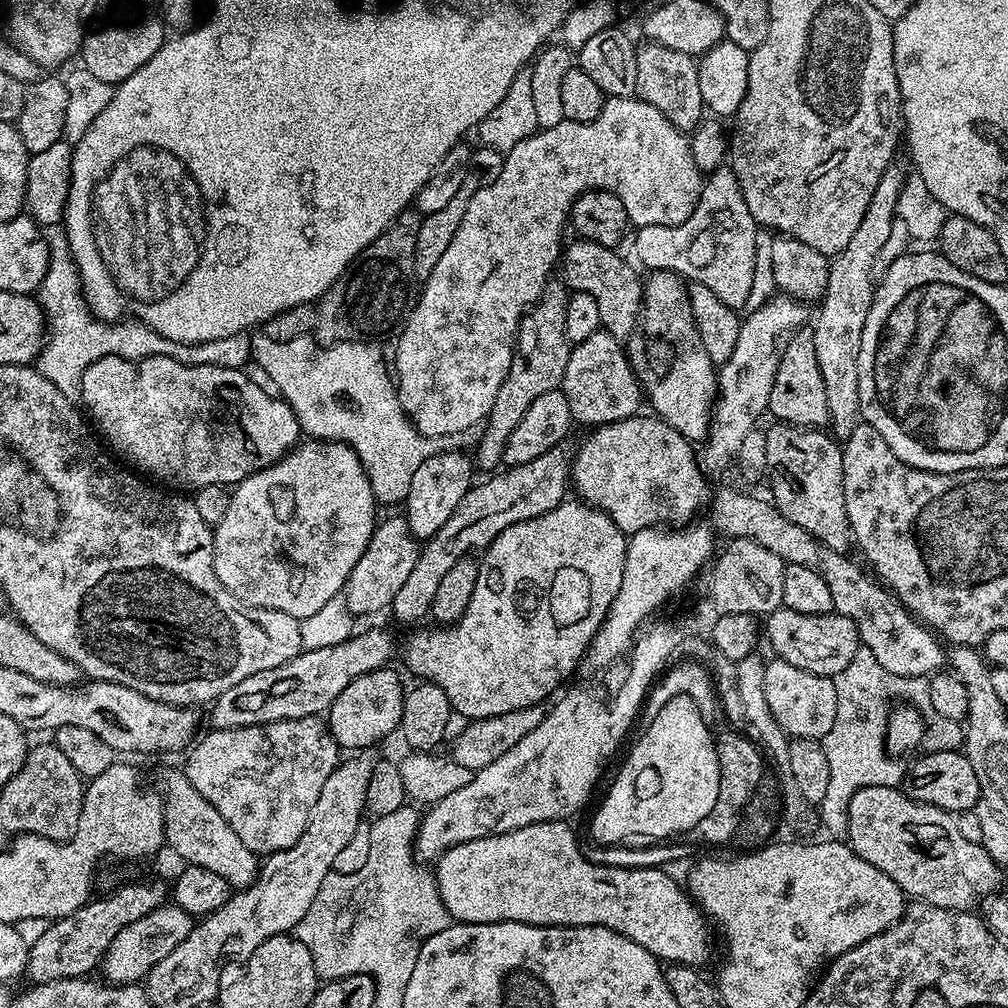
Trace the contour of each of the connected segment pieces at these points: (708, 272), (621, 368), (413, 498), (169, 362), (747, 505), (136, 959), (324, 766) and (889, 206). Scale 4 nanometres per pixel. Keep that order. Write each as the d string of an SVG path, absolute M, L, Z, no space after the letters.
M731 167L711 171L700 192L694 214L678 226L642 226L631 237L636 256L646 269L679 274L692 284L714 290L726 306L743 309L754 279L754 246L758 225L746 206L738 178Z
M603 330L590 334L581 344L571 345L562 391L577 425L613 424L641 411L642 384L628 362L625 345Z
M435 452L418 470L414 470L414 479L410 481L410 494L404 499L402 515L408 521L410 530L417 541L426 542L442 526L446 526L446 518L458 510L458 502L474 483L474 460L471 455L463 456L460 452Z
M106 356L86 366L79 399L82 401L83 411L90 417L98 432L100 427L99 435L103 443L125 465L139 470L153 481L161 480L156 481L161 485L169 484L164 486L172 490L195 490L215 484L241 484L250 474L277 464L302 440L300 423L292 407L280 397L270 397L261 387L250 382L239 368L186 365L166 356L141 360Z
M724 488L712 500L711 527L717 533L725 532L725 537L745 536L758 542L758 546L766 546L766 550L778 554L778 558L782 558L785 565L797 564L820 568L822 564L821 544L809 532L802 530L802 526L794 526L794 522L790 522L775 506L767 499L765 500L755 500L754 497L735 492L732 488Z
M172 902L165 903L150 914L138 918L138 922L130 922L130 926L120 931L118 938L114 938L114 942L110 942L106 950L102 961L103 979L109 984L135 984L143 981L151 968L158 966L158 962L162 962L166 954L174 951L178 942L186 942L193 927L192 915Z
M320 716L279 720L273 724L255 724L222 730L215 728L201 735L187 753L188 765L182 768L191 786L206 798L239 838L253 850L283 850L294 846L306 830L310 810L322 794L322 785L342 759L342 749Z
M894 162L878 180L874 198L870 198L870 206L866 206L866 215L862 217L862 226L858 226L854 238L850 238L846 250L831 257L828 265L828 288L824 292L824 299L818 304L820 313L817 316L815 313L814 323L810 328L814 338L814 354L818 354L818 366L822 370L822 380L826 382L830 432L840 442L848 440L862 422L856 359L862 346L866 314L870 314L872 305L874 258L878 258L878 253L882 251L882 245L890 234L890 226L894 226L896 221L898 194L902 194L905 179L906 171L904 172L903 166L900 162Z

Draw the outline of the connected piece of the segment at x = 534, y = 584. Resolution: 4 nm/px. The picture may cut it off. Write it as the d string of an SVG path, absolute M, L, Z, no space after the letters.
M576 498L565 499L563 504L538 518L530 518L526 522L510 526L510 530L502 530L502 534L494 538L492 545L483 549L484 560L480 564L478 582L474 586L474 594L470 594L470 606L466 606L462 618L451 626L432 626L432 629L421 627L419 630L409 631L412 633L404 644L405 666L421 681L437 684L446 694L446 698L450 698L453 713L460 715L461 712L468 720L494 718L494 714L510 714L510 710L522 710L535 704L543 705L544 699L585 659L594 634L602 626L618 594L618 586L622 586L627 545L628 536L601 508L593 508L591 504L585 504Z

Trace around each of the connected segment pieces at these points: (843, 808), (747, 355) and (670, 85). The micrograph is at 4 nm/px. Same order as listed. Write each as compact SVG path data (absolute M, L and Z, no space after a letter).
M863 646L854 658L850 658L850 666L835 676L834 694L838 694L838 714L834 714L834 726L830 726L830 734L826 734L822 741L830 762L830 787L826 790L826 798L822 798L818 805L818 820L821 825L824 823L829 837L844 838L848 834L850 798L866 786L899 787L906 775L905 765L900 765L901 761L893 758L886 747L888 714L894 702L907 702L921 714L931 713L932 707L925 677L895 676L882 670L878 658Z
M777 294L766 302L766 306L762 306L762 310L747 313L741 319L734 354L730 354L728 361L718 368L718 395L712 410L712 424L708 428L708 438L702 444L705 473L726 471L728 463L739 457L746 434L757 427L756 419L768 412L770 390L774 390L780 353L784 351L788 337L809 323L810 312L808 316L804 308L807 307L794 297Z
M641 43L636 50L638 82L636 96L645 100L654 110L662 110L671 124L688 134L695 130L706 116L702 94L698 90L698 64L695 59L678 50L670 50L661 44Z

